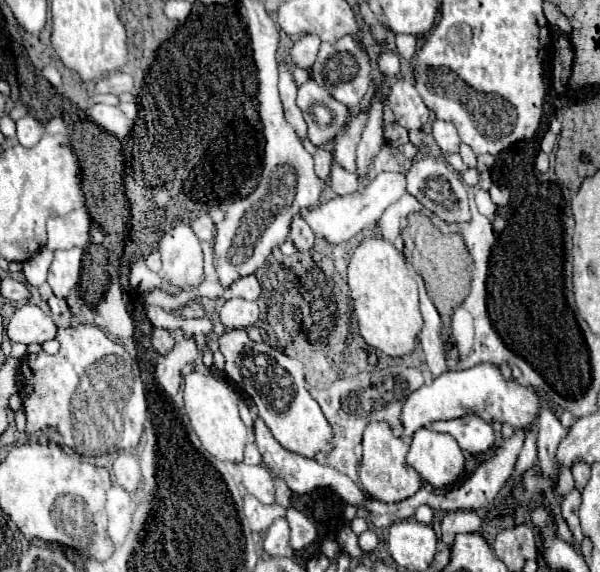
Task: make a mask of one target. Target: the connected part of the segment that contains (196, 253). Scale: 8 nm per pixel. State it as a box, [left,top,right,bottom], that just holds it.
[159,222,203,290]

